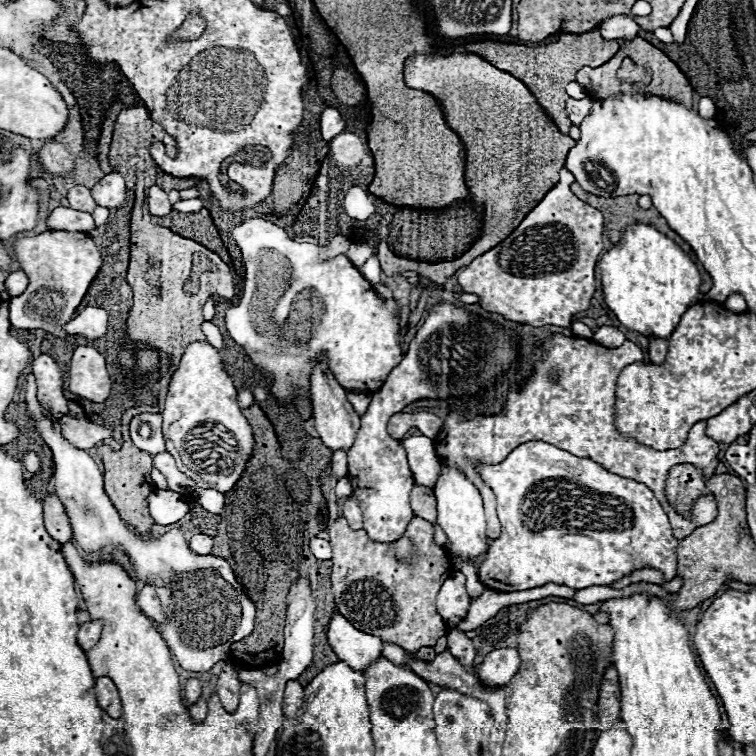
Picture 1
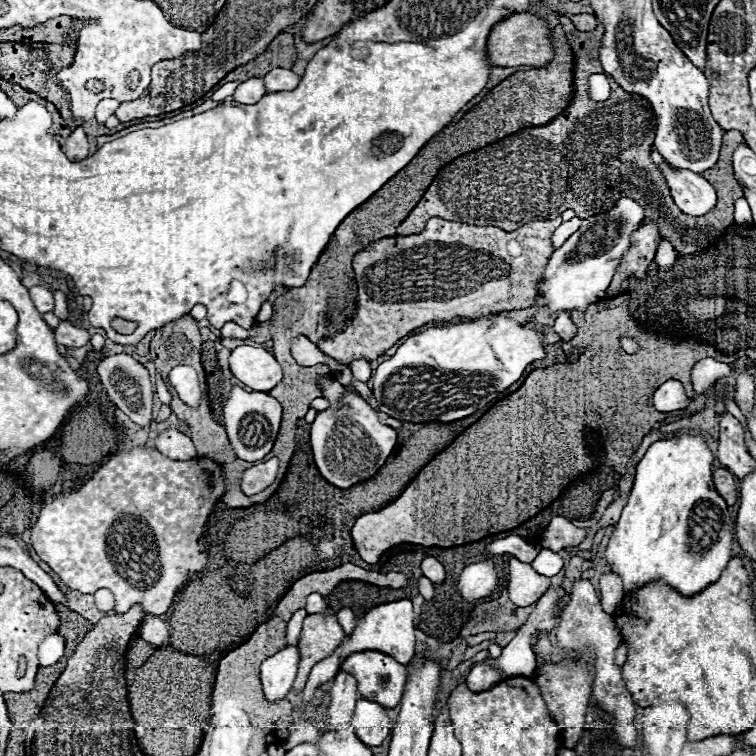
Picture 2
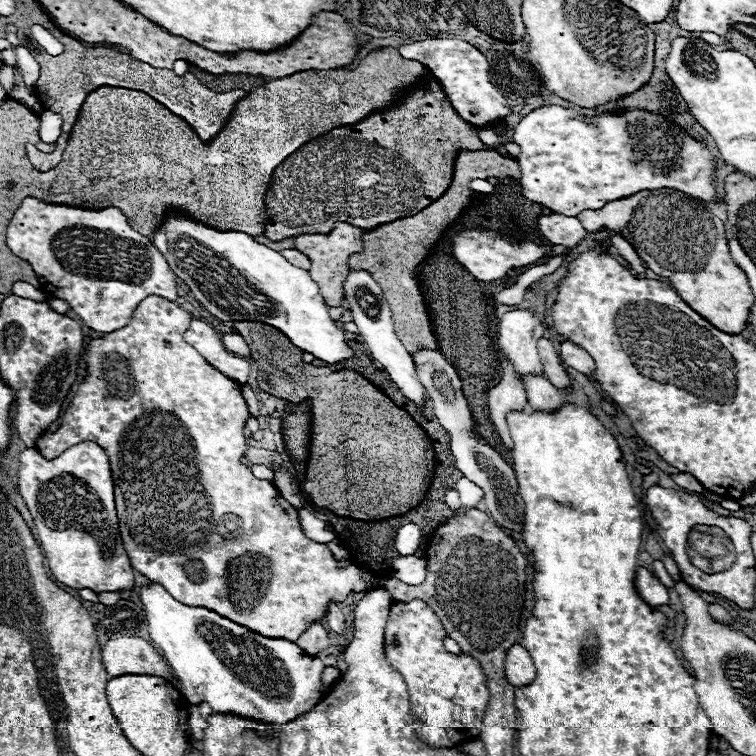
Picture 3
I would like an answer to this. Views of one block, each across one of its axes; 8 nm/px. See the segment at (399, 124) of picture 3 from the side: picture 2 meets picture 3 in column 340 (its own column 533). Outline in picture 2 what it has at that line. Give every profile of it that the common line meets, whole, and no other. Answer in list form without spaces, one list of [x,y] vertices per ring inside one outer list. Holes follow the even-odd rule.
[[[560,16],[560,24],[574,52],[574,96],[570,104],[546,126],[522,128],[444,166],[410,216],[396,228],[398,236],[420,234],[430,218],[478,226],[494,224],[496,228],[514,232],[514,228],[522,224],[550,220],[550,216],[558,216],[568,208],[572,208],[578,218],[604,214],[614,208],[616,200],[630,196],[644,206],[644,222],[656,222],[660,238],[668,240],[678,256],[692,256],[714,246],[734,224],[734,202],[744,196],[732,172],[732,154],[738,144],[744,142],[742,132],[728,130],[724,134],[720,160],[714,168],[701,174],[717,191],[716,208],[700,218],[682,214],[670,196],[666,180],[662,180],[662,174],[650,160],[656,134],[656,120],[650,104],[640,96],[626,94],[612,76],[608,76],[612,94],[606,102],[588,98],[588,76],[602,70],[598,60],[604,34],[602,24],[598,24],[594,32],[576,30],[564,16]]]

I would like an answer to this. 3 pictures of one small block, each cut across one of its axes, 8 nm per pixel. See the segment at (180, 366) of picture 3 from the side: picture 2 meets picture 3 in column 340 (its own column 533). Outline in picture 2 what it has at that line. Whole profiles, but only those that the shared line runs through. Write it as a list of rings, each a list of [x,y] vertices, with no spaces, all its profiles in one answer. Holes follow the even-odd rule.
[[[512,558],[508,562],[508,594],[518,606],[534,604],[550,586],[550,578],[538,574],[528,562]]]

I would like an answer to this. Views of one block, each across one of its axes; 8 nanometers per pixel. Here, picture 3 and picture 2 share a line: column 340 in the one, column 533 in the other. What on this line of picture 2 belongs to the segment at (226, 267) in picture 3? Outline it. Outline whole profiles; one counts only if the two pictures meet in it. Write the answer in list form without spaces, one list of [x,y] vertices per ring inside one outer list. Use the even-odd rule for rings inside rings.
[[[490,314],[478,320],[458,320],[450,324],[440,324],[438,328],[428,328],[422,334],[410,336],[390,360],[378,366],[372,376],[372,392],[374,398],[380,402],[378,410],[388,414],[390,418],[414,424],[450,424],[462,420],[496,400],[500,392],[504,392],[524,374],[530,362],[544,358],[540,338],[542,334],[538,330],[526,328],[514,320],[504,318],[502,314]]]

